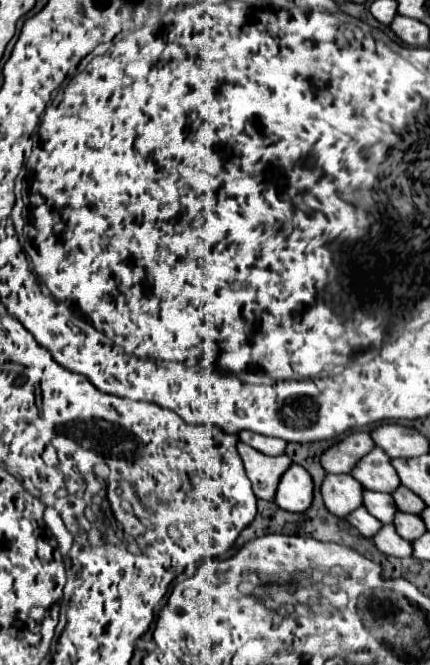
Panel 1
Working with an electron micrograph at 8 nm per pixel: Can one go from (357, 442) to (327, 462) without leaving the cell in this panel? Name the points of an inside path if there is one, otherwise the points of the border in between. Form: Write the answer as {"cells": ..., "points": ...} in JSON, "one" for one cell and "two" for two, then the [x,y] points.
{"cells":"one","points":[[342,451]]}

